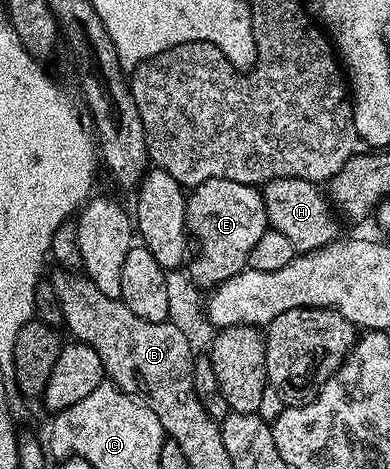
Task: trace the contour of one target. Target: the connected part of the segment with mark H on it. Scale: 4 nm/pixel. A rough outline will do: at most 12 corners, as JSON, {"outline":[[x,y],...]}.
{"outline":[[307,179],[261,188],[267,224],[295,252],[327,247],[339,220]]}

